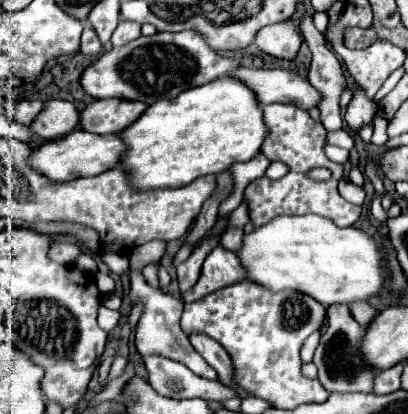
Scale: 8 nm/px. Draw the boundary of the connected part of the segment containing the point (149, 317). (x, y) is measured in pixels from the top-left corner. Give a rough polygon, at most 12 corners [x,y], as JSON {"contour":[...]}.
{"contour":[[129,269],[131,305],[141,305],[135,345],[195,375],[217,379],[179,327],[183,301]]}

